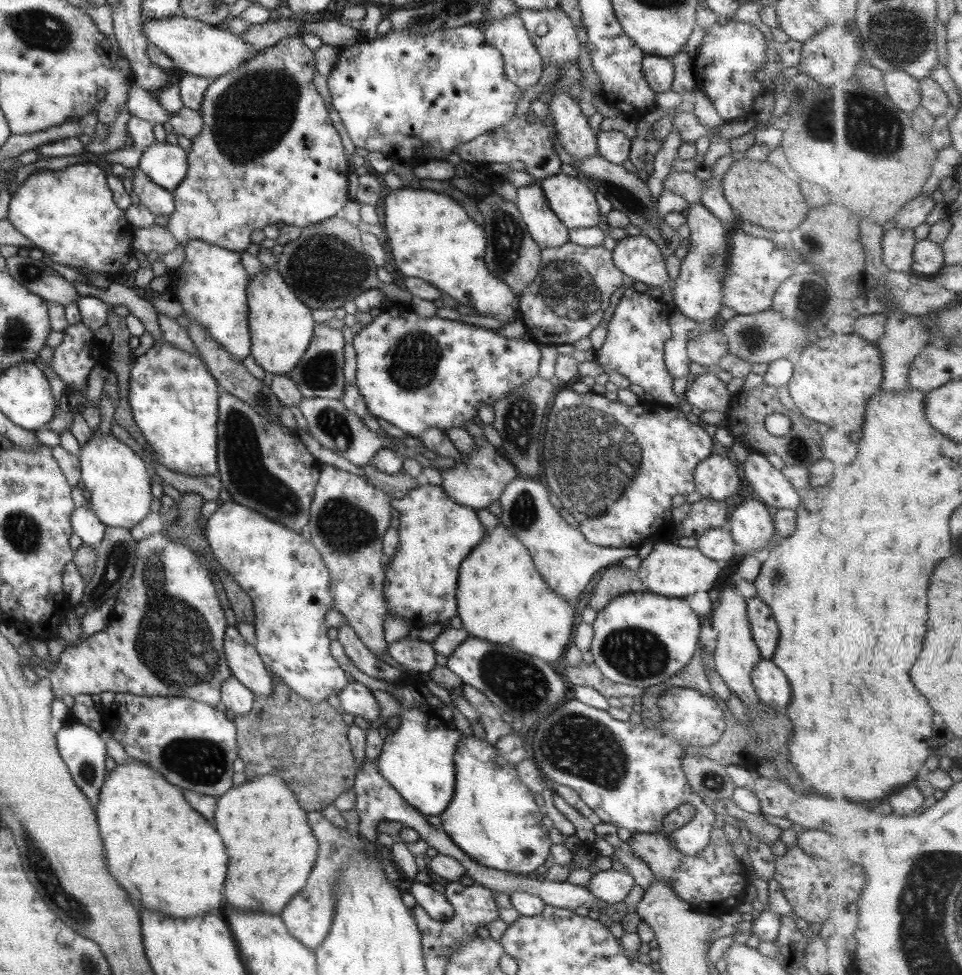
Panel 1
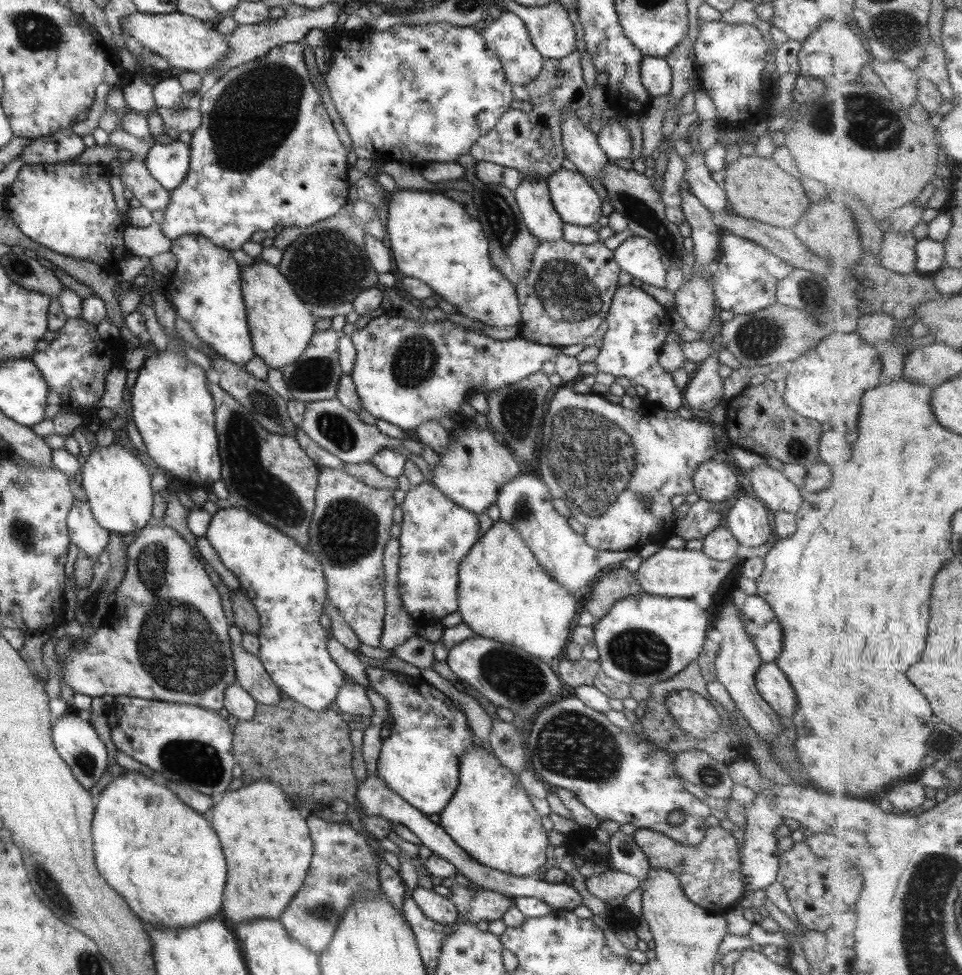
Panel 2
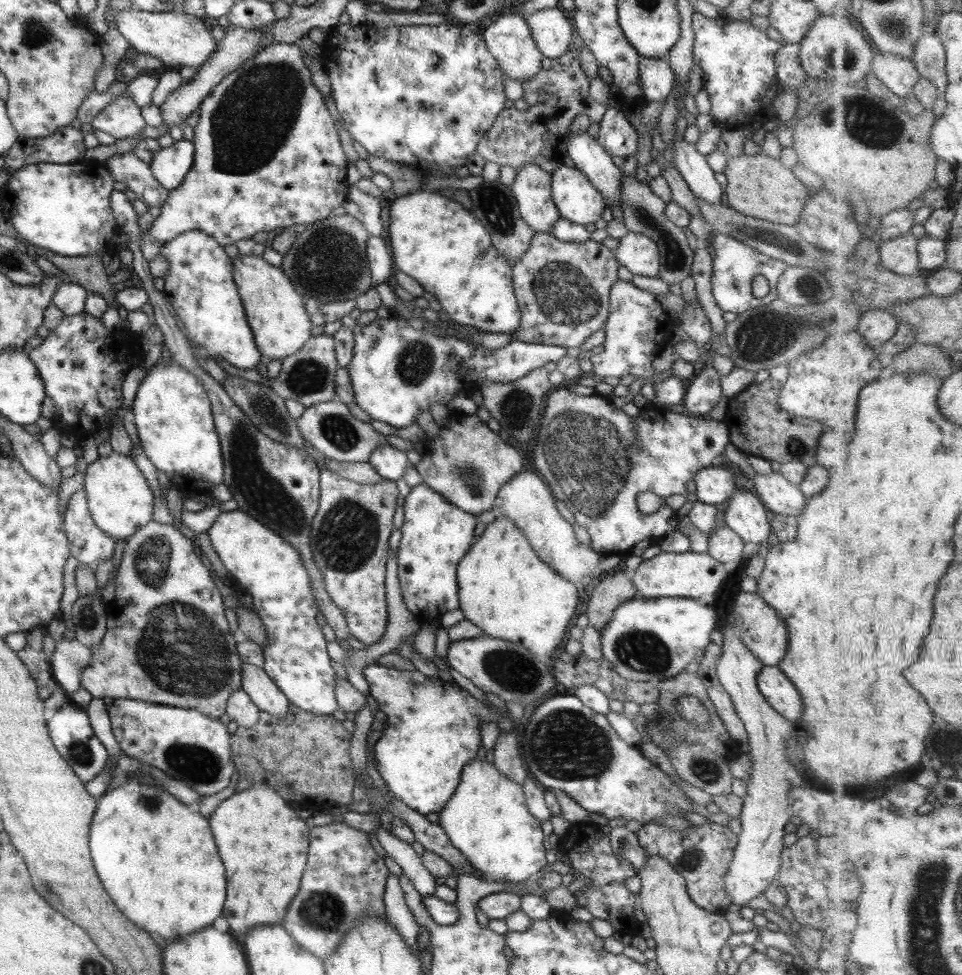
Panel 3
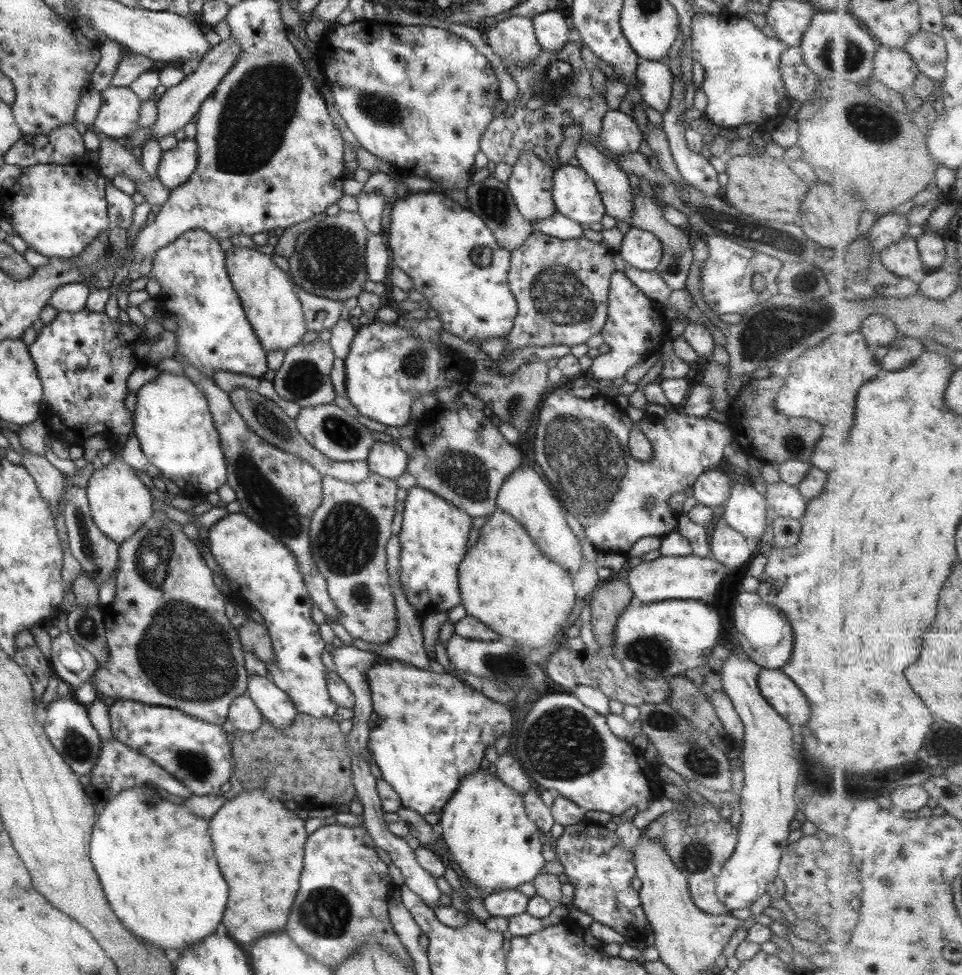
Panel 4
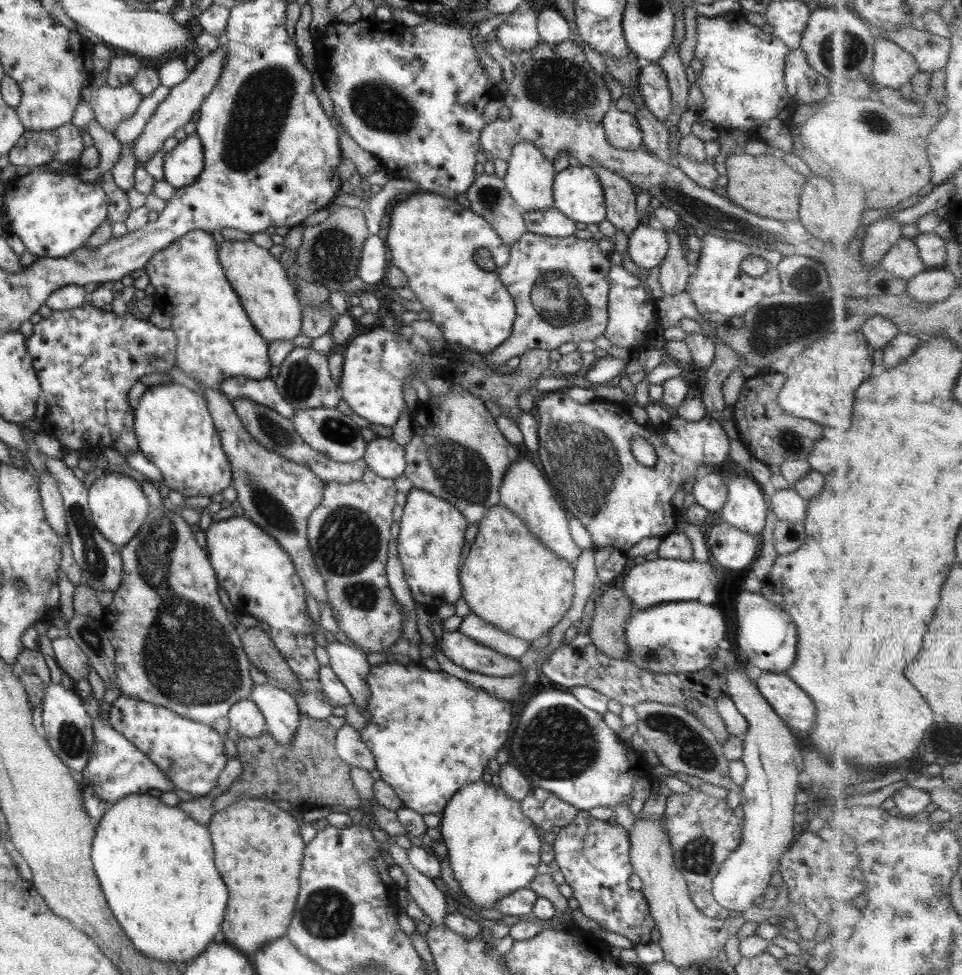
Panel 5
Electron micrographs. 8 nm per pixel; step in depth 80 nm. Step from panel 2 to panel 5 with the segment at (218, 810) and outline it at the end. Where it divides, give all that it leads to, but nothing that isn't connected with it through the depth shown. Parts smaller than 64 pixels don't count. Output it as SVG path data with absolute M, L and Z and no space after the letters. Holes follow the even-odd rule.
M257 796L255 798L244 798L231 805L226 806L219 812L214 812L211 820L207 823L209 836L213 840L213 850L215 852L215 868L217 872L221 874L221 880L225 882L227 890L229 890L229 902L227 902L227 908L225 908L225 918L223 918L223 924L221 924L221 930L225 936L224 940L229 946L237 949L243 954L243 952L255 952L261 945L266 942L275 940L276 938L283 937L286 934L286 928L289 926L291 920L291 910L293 910L293 904L295 904L295 896L299 890L299 884L297 884L297 876L299 876L299 868L301 868L301 860L304 857L304 840L300 835L300 824L297 817L291 816L288 810L283 811L279 809L273 801L266 799L264 796Z

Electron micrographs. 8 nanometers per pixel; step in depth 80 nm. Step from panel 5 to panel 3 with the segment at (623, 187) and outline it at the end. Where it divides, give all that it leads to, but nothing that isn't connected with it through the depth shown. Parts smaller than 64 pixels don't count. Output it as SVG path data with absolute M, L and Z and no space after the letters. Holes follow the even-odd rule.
M573 131L564 139L565 155L568 155L575 168L609 202L620 207L621 172L611 162L610 155L594 140L587 131Z

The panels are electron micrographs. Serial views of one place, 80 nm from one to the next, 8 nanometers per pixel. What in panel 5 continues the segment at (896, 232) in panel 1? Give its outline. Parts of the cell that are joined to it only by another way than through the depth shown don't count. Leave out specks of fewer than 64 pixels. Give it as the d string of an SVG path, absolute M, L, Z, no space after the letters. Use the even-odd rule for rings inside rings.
M901 238L895 246L883 257L880 264L885 270L904 279L916 277L927 270L926 264L920 257L920 250L914 239Z

